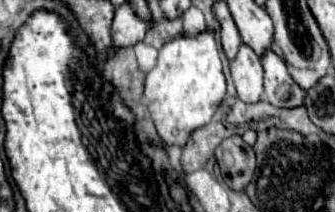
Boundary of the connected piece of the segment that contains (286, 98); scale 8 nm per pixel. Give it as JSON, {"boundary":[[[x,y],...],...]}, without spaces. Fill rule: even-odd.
{"boundary":[[[267,51],[261,63],[265,69],[265,99],[275,107],[301,107],[305,91],[291,79],[283,59],[279,59],[273,51]]]}

